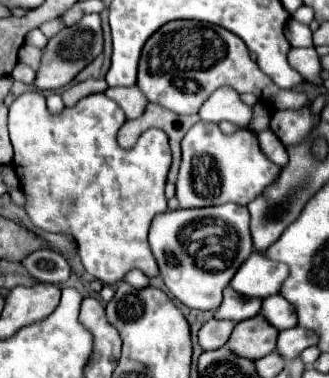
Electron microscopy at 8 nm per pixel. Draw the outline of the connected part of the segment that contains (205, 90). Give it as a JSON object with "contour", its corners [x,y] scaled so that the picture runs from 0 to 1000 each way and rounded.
{"contour":[[[517,56],[456,93],[432,124],[413,225],[438,241],[456,272],[486,272],[547,304],[602,299],[614,272],[681,225],[705,230],[729,251],[778,251],[802,272],[821,272],[833,294],[918,288],[942,278],[942,262],[924,246],[839,230],[760,156],[760,135],[723,93],[620,56]]]}

